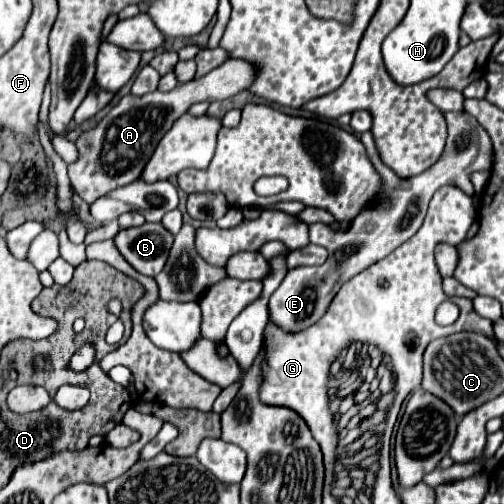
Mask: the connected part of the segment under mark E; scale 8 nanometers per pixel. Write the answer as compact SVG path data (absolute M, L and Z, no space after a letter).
M445 113L445 119L449 127L449 137L443 157L425 173L409 179L399 179L397 175L393 175L389 167L381 163L373 143L373 135L369 131L361 135L361 143L365 145L367 155L381 177L379 199L369 209L363 209L361 215L357 215L349 223L349 229L345 233L333 233L323 223L315 223L309 227L309 237L313 237L313 243L327 247L329 257L321 267L297 267L287 271L283 283L273 291L269 299L269 319L273 323L277 323L279 327L291 333L299 329L307 329L313 323L317 323L327 311L329 303L333 301L343 281L351 279L355 273L361 273L369 265L381 261L393 249L397 249L401 243L405 243L417 233L417 229L425 219L427 205L439 187L451 183L459 187L463 193L473 195L473 185L469 181L469 175L471 169L491 167L491 153L493 153L491 139L485 133L485 129L481 129L479 121L469 113Z

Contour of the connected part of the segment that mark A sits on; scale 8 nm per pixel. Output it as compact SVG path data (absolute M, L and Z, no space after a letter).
M241 59L225 61L207 75L193 79L189 83L177 85L175 89L161 93L153 91L143 97L125 95L121 101L97 123L97 127L81 133L75 141L79 159L69 165L69 179L75 193L89 205L103 197L105 193L125 187L141 177L153 149L171 129L175 119L179 119L187 109L199 101L219 101L233 97L239 91L245 91L253 83L253 65Z

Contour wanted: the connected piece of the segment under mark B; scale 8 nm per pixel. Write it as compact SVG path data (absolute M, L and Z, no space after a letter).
M143 223L141 227L121 229L113 243L135 271L155 277L167 261L173 235L161 223Z

